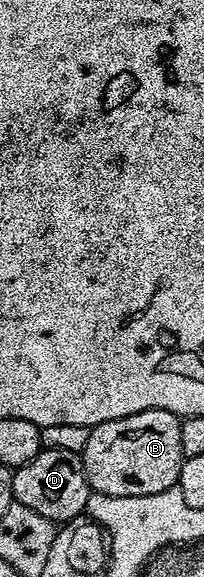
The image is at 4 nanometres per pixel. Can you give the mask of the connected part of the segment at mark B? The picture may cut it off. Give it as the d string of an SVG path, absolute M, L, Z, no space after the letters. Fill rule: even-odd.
M153 409L133 413L129 417L105 421L91 428L89 441L85 441L81 458L87 483L94 494L109 497L145 497L153 493L165 493L178 484L184 460L181 449L180 416L169 413L165 409Z

